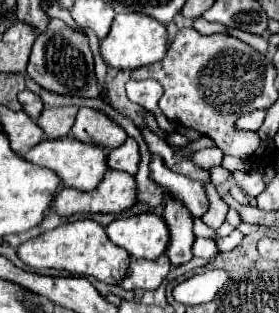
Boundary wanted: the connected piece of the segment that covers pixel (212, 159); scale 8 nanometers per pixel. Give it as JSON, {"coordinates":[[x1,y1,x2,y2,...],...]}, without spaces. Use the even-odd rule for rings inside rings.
{"coordinates":[[211,147,211,149,201,149,201,151,191,151,191,157,189,161,193,161,197,167,209,171,209,167,215,167,215,165,221,165,225,153,217,147]]}

